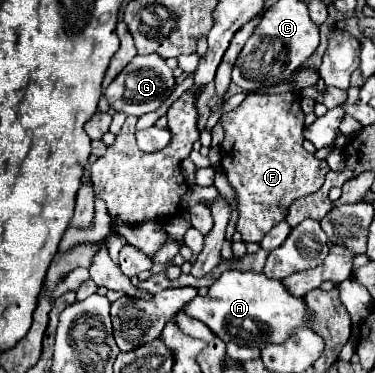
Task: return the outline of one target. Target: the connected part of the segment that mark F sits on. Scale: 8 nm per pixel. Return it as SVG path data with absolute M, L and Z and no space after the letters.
M249 93L247 99L233 111L221 115L221 125L225 131L225 139L221 143L221 169L225 171L229 185L237 193L237 209L239 221L237 231L243 235L243 241L261 241L265 233L285 219L285 213L293 199L315 193L329 171L327 161L317 159L313 153L303 149L303 130L305 114L301 109L300 98L297 95L259 95Z

